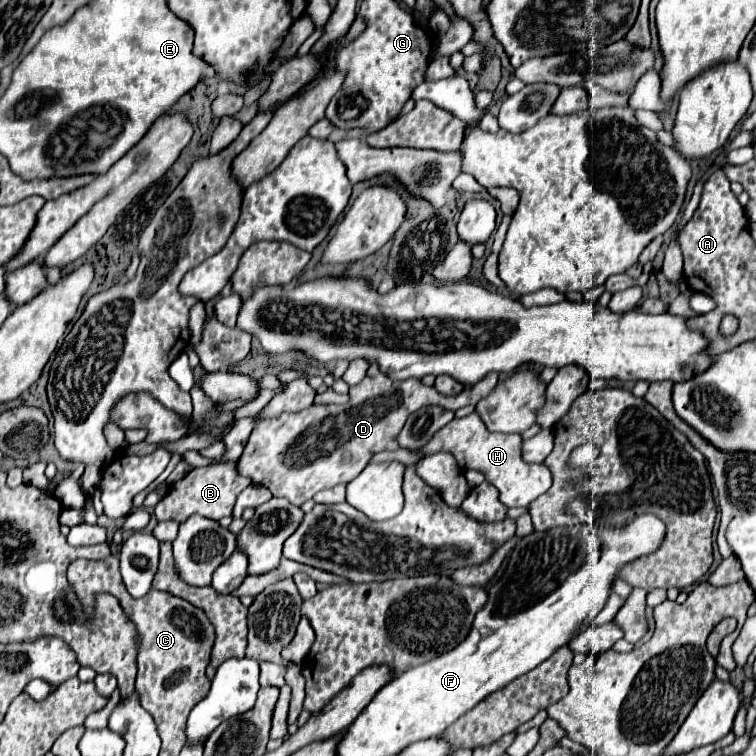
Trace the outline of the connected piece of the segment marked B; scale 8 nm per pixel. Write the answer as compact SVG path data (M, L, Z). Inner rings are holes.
M236 463L198 467L170 487L168 495L156 505L154 515L158 521L176 521L176 523L184 523L192 515L200 515L200 517L208 517L208 519L218 521L220 517L232 515L232 507L236 503L236 497L248 485L250 485L250 481L236 473Z

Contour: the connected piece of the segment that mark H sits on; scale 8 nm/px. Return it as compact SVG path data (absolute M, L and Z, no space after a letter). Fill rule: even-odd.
M474 411L464 419L452 419L450 425L446 425L434 439L422 449L424 455L432 455L438 451L450 451L462 471L466 469L478 469L486 475L486 481L490 481L500 491L500 501L506 507L526 507L530 501L534 501L538 495L550 489L552 485L552 473L542 463L526 463L520 459L520 435L504 435L504 433L488 433L486 427L480 421L480 415Z

